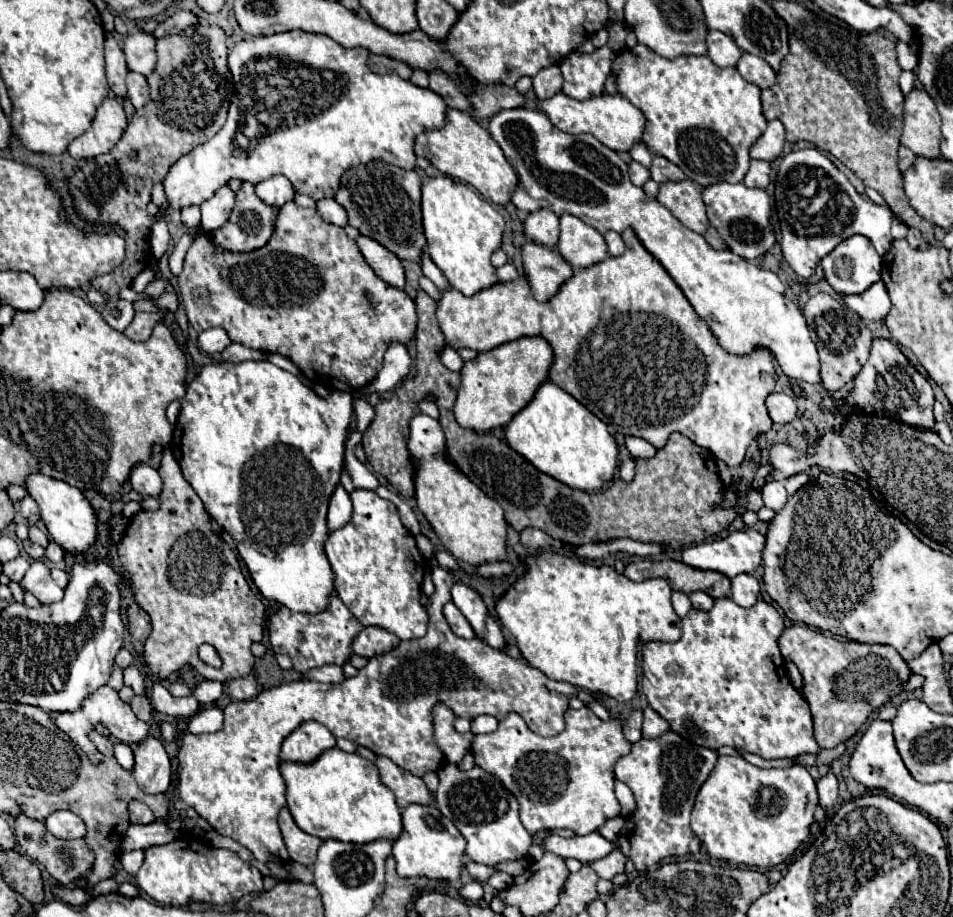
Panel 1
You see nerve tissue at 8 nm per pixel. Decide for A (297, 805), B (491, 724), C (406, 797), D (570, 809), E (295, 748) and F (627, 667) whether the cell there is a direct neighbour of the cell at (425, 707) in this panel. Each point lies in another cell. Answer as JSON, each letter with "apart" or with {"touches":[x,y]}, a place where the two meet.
{"A":{"touches":[284,782]},"B":{"touches":[486,714]},"C":{"touches":[399,765]},"D":{"touches":[531,729]},"E":{"touches":[299,725]},"F":{"touches":[549,676]}}

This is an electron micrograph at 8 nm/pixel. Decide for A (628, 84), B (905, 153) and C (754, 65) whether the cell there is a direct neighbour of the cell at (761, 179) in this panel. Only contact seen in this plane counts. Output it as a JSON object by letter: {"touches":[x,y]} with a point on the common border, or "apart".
{"A":{"touches":[747,170]},"B":"apart","C":"apart"}

